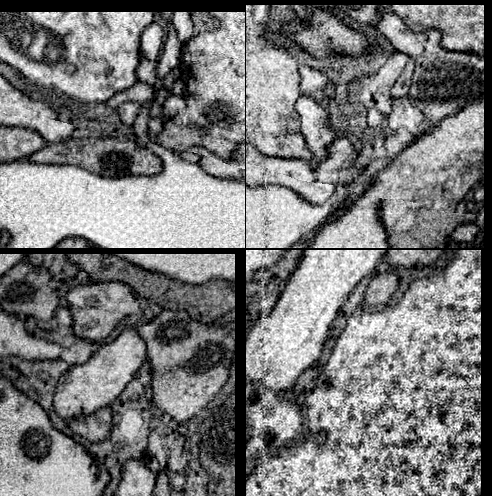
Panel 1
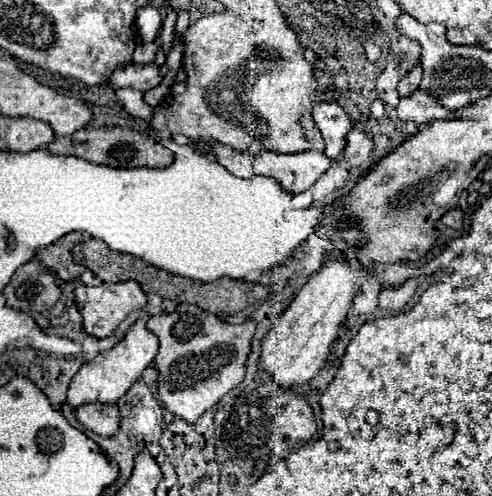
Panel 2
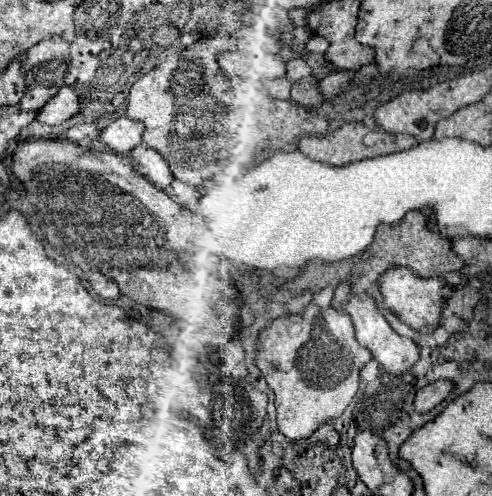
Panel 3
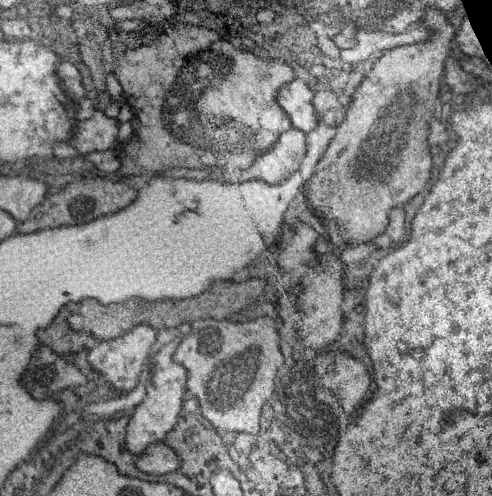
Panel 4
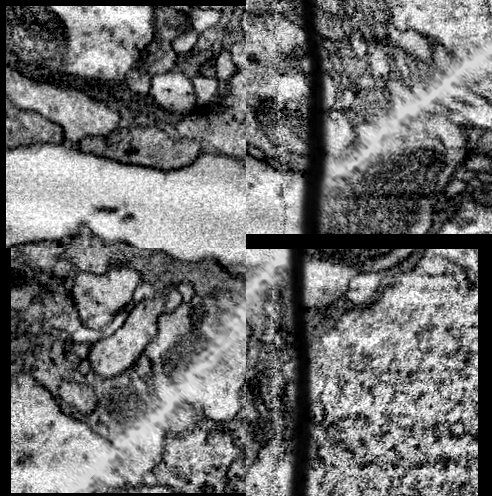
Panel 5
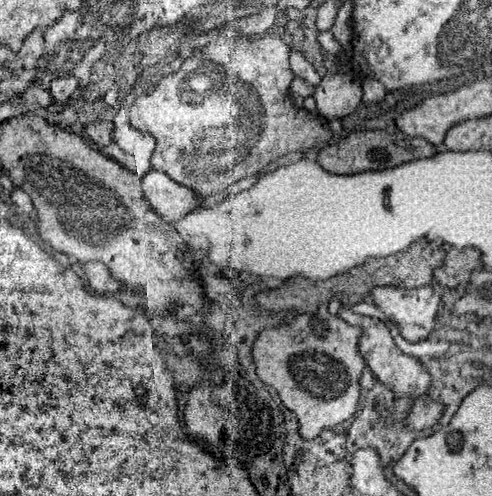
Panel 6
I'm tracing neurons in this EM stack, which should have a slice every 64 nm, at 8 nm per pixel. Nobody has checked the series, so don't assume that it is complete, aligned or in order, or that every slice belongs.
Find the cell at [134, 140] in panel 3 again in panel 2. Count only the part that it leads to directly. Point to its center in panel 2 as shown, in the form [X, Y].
[334, 124]

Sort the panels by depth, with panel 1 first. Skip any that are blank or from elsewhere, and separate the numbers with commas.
1, 2, 4, 6, 5, 3

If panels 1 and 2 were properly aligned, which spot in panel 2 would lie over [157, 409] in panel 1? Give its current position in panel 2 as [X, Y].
[171, 408]

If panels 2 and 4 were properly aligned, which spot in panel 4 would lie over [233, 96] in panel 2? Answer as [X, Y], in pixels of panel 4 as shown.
[187, 115]

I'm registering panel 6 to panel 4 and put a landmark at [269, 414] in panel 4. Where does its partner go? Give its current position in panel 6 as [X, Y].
[294, 422]

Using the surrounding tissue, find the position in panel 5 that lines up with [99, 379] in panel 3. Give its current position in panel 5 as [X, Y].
[366, 383]

